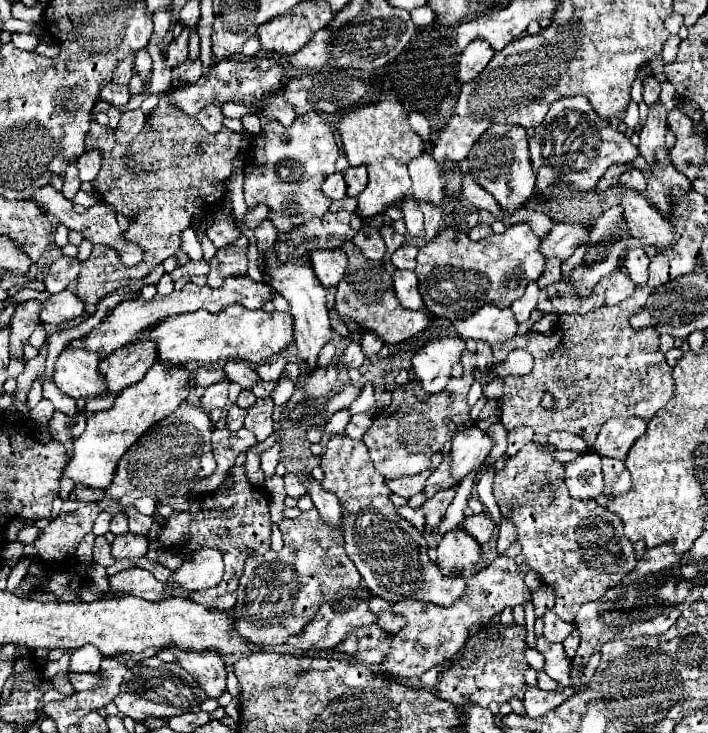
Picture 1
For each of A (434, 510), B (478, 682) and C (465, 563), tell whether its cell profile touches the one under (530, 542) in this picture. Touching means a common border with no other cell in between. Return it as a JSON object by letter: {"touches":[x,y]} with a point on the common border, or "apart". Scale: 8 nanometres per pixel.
{"A":"apart","B":"apart","C":"apart"}

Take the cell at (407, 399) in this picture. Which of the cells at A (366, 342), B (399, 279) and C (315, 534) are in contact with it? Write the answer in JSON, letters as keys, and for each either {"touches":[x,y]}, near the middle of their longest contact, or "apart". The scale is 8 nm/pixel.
{"A":"apart","B":"apart","C":"apart"}

